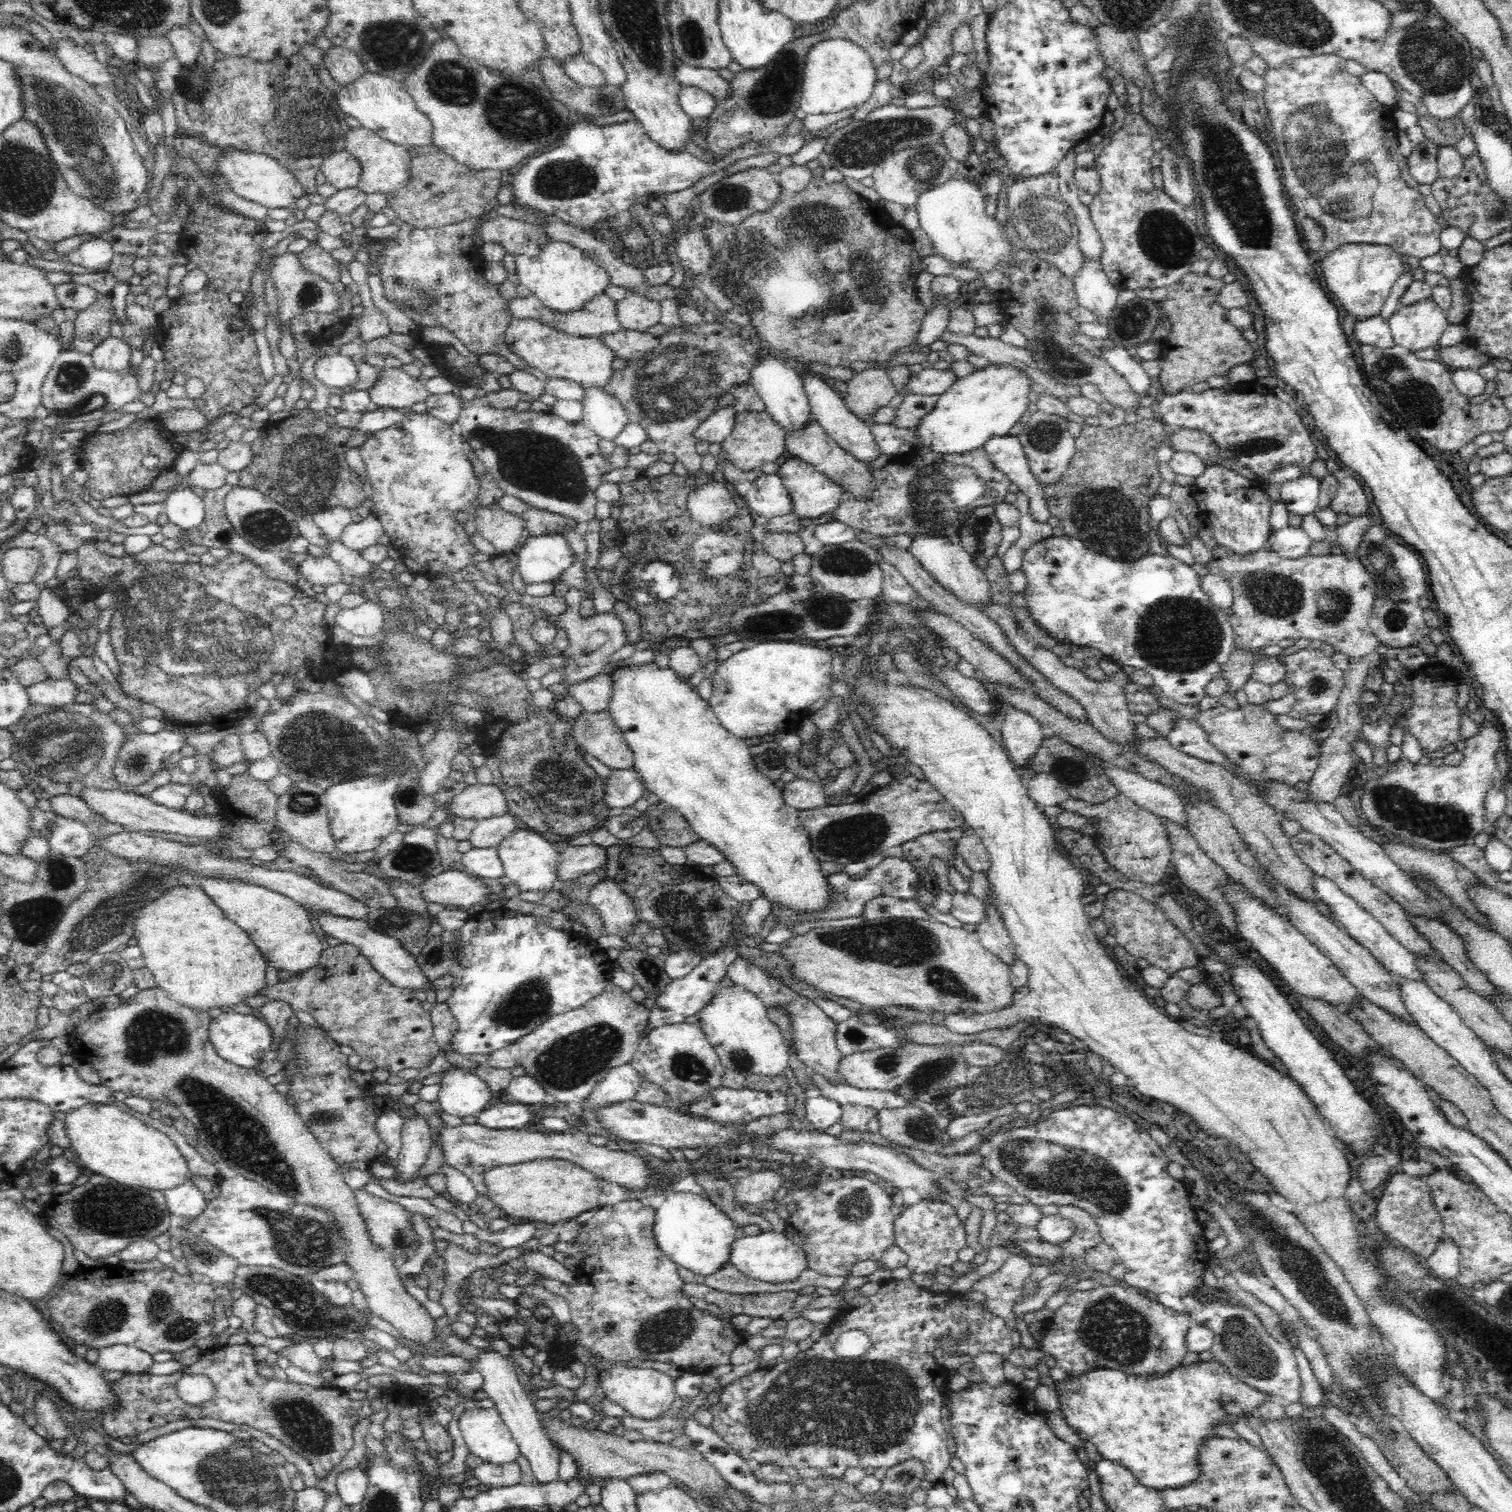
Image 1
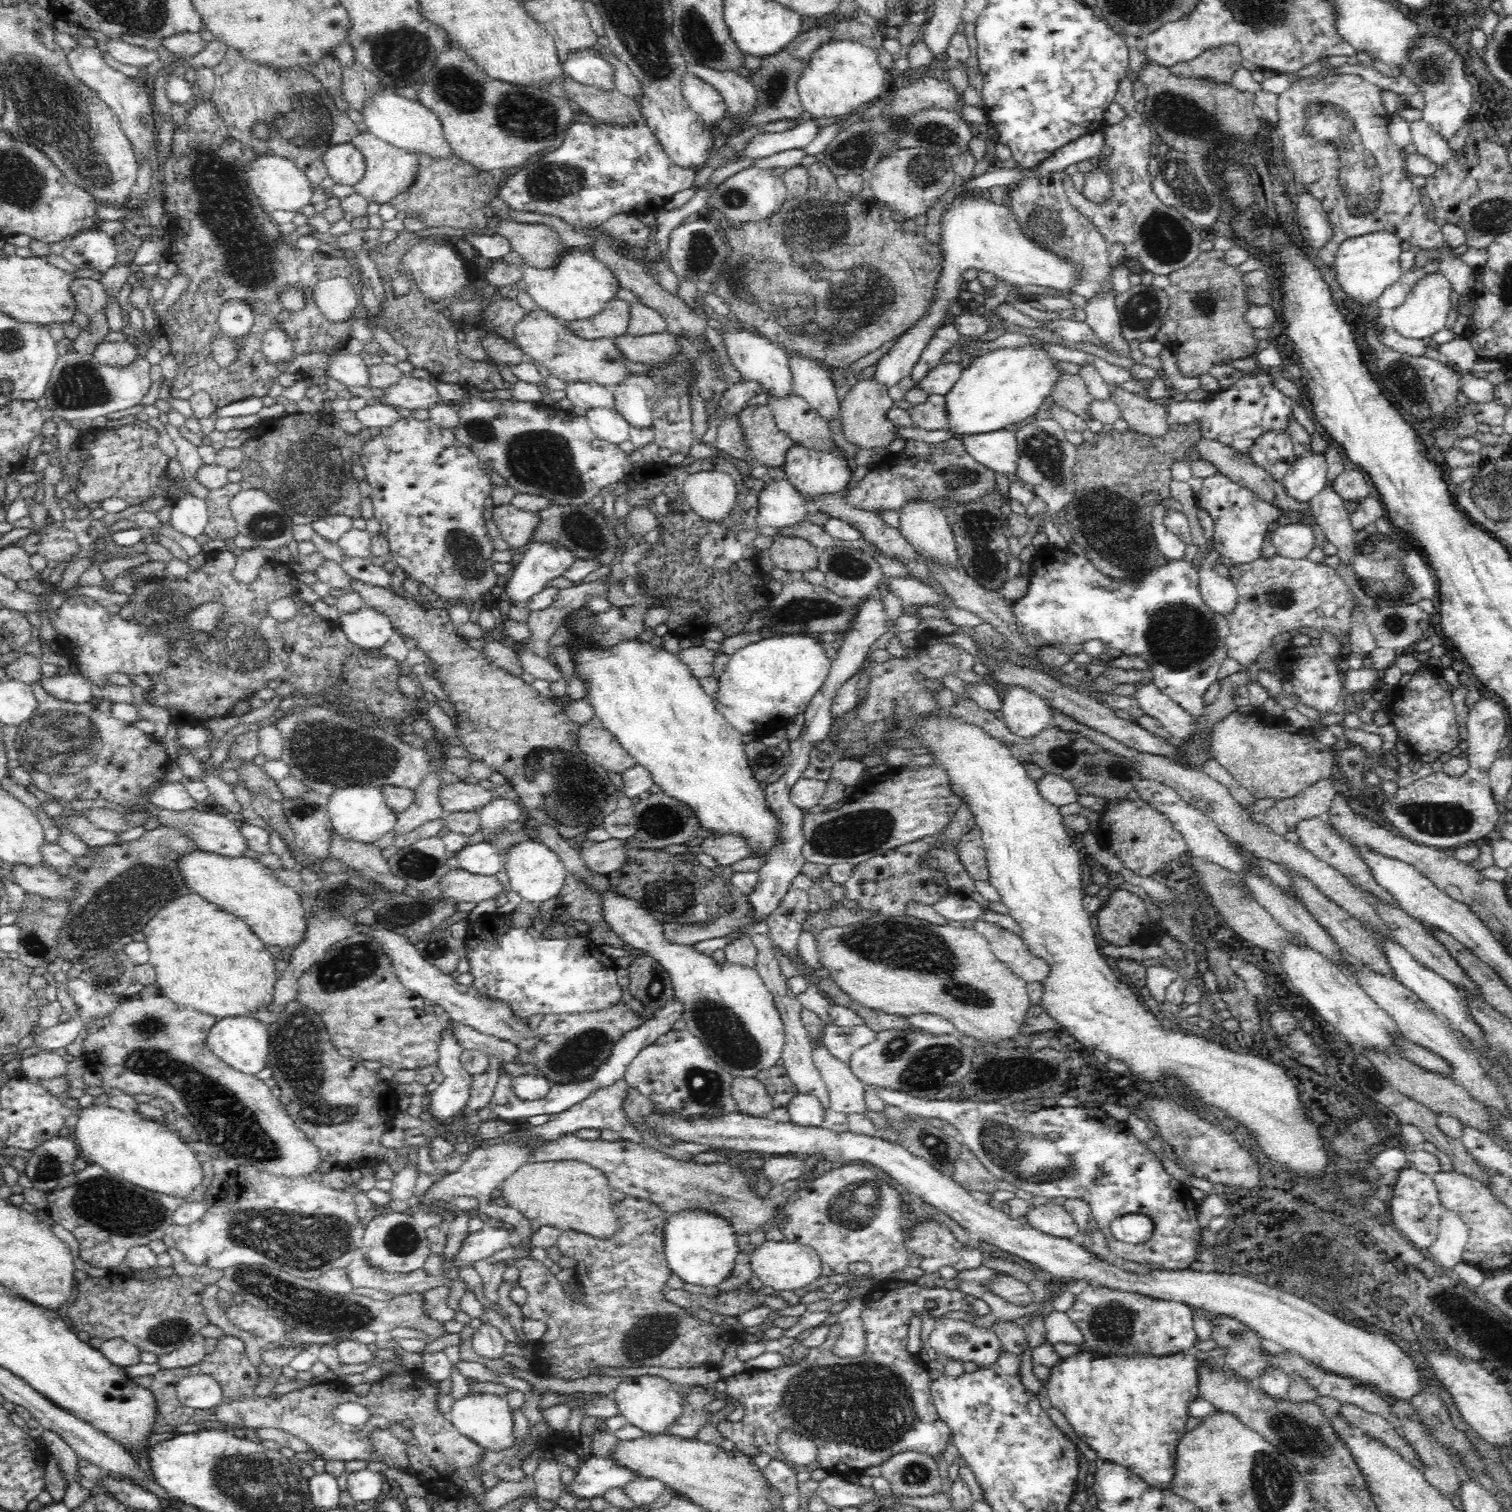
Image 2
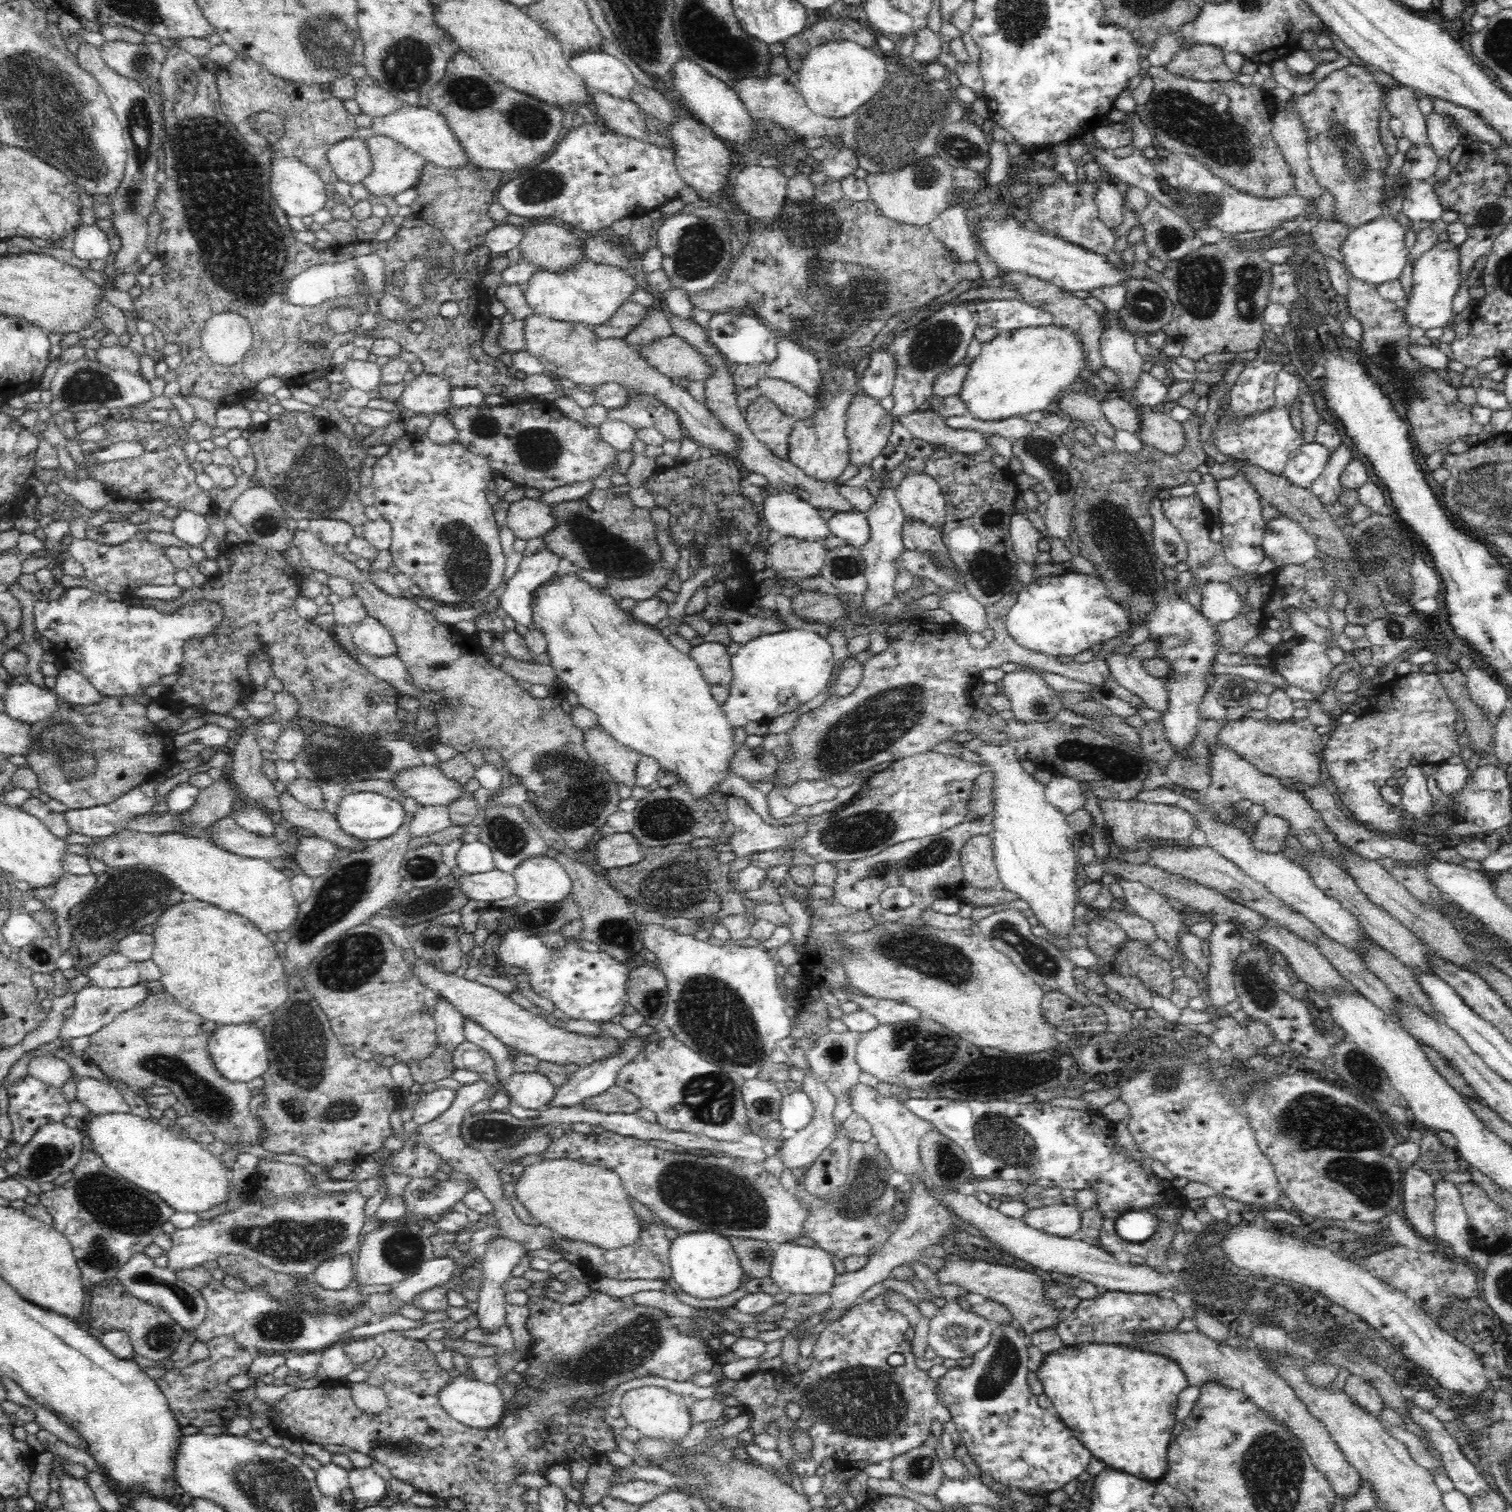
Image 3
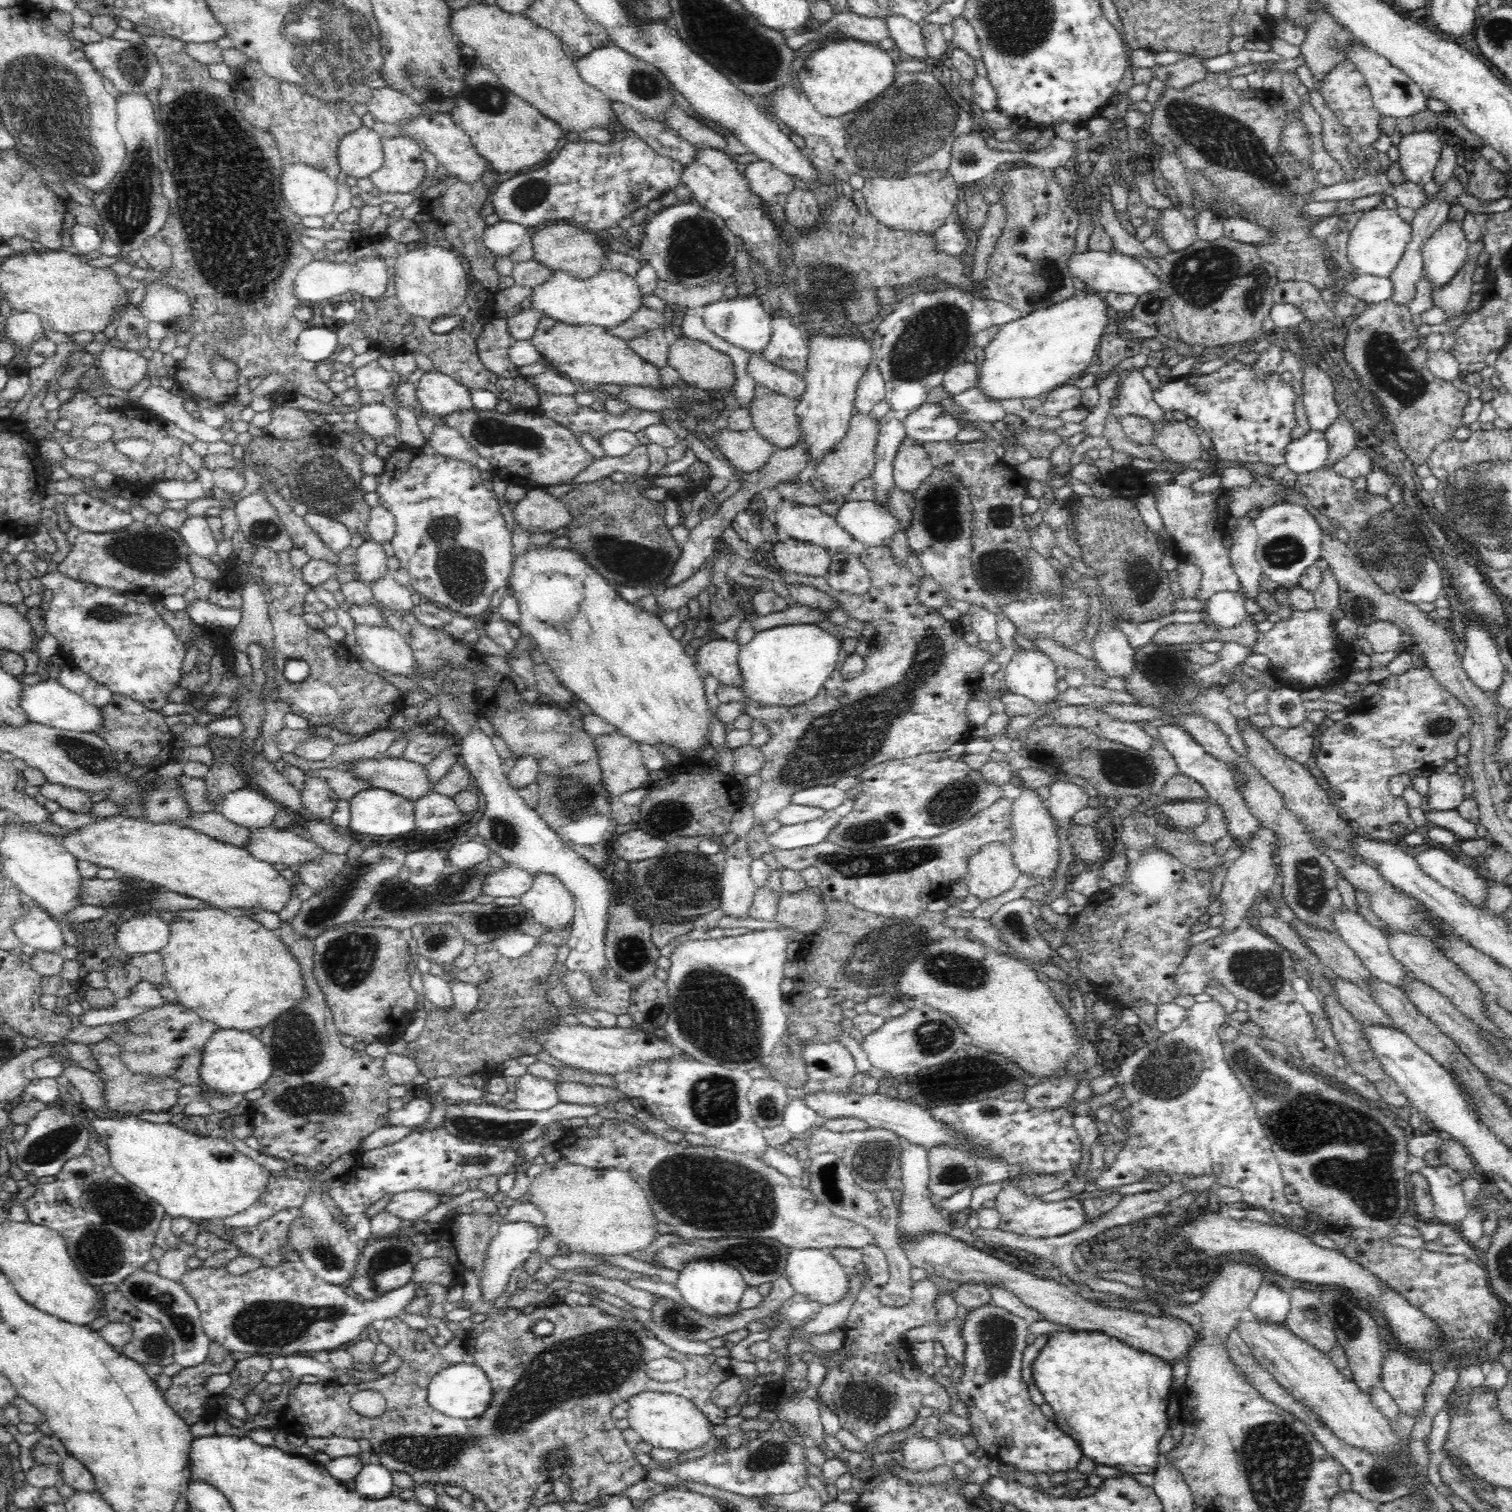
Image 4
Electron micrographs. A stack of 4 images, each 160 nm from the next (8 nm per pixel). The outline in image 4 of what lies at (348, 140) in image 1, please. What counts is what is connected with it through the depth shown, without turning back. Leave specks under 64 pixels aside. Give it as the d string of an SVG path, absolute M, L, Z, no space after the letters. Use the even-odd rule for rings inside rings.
M382 136L383 166L369 178L379 194L413 193L425 179L427 167L414 139Z

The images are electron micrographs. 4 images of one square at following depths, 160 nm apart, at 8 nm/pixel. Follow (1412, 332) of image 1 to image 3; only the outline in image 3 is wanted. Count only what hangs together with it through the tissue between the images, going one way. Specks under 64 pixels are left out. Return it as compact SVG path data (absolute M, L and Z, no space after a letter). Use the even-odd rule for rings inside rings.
M1450 239L1436 243L1417 258L1413 265L1413 284L1410 298L1404 300L1402 316L1410 328L1417 327L1429 331L1445 327L1453 312L1453 298L1459 289L1461 278L1461 264L1459 246Z

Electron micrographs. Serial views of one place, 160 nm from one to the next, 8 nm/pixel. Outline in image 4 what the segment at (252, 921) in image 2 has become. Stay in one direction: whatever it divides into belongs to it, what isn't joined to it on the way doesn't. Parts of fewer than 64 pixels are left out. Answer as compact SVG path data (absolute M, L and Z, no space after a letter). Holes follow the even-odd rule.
M112 815L98 819L79 829L71 830L67 836L57 836L70 854L78 861L84 860L96 866L110 868L126 879L138 879L150 882L158 887L164 887L170 892L178 892L191 898L206 902L209 907L228 911L228 908L238 908L243 912L248 910L268 910L276 912L284 910L293 896L293 882L280 876L272 864L261 862L251 856L245 848L226 844L194 829L177 824L160 824L142 819L130 819L122 815Z

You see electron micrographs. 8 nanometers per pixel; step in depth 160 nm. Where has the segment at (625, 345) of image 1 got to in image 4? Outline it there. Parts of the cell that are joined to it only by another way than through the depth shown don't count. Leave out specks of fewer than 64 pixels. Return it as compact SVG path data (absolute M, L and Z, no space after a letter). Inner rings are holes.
M680 335L671 338L667 351L667 363L680 374L680 380L688 386L702 390L733 390L736 383L735 365L727 354L716 350L705 341Z

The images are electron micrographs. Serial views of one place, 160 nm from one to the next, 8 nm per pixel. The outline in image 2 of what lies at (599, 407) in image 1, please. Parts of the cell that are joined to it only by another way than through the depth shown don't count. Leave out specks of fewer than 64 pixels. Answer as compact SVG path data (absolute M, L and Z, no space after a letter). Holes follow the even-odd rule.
M594 408L588 411L586 418L597 438L616 445L629 440L630 425L616 410Z

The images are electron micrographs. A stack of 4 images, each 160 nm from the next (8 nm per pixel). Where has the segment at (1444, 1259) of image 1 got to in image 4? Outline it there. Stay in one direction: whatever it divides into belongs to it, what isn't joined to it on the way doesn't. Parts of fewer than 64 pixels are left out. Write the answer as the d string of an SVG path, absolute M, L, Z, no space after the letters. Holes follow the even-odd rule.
M1426 1162L1418 1172L1429 1182L1437 1222L1455 1226L1466 1218L1468 1208L1459 1173L1448 1168L1448 1164L1430 1166Z

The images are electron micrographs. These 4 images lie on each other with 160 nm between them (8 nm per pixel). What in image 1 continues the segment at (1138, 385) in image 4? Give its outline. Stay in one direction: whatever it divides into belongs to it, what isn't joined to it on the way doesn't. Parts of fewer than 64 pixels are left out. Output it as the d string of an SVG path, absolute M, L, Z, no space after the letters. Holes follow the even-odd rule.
M1084 258L1084 264L1078 268L1073 282L1078 304L1097 314L1096 323L1106 325L1109 315L1118 304L1118 289L1110 285L1102 265L1093 259Z

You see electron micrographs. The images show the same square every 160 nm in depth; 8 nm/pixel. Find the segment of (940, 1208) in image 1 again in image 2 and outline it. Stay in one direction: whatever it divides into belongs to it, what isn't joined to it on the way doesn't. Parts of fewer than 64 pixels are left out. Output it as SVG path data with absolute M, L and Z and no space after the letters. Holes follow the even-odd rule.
M924 1222L912 1230L912 1238L903 1244L906 1250L922 1256L924 1272L932 1274L941 1266L952 1266L957 1272L982 1266L982 1251L960 1243L952 1232L938 1222Z

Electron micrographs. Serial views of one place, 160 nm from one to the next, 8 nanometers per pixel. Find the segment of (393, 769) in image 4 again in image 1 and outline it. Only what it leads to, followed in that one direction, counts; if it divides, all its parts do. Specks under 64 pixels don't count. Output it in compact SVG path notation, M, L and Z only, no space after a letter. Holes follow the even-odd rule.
M493 783L466 785L446 805L448 812L454 816L477 821L501 817L509 812L505 794Z

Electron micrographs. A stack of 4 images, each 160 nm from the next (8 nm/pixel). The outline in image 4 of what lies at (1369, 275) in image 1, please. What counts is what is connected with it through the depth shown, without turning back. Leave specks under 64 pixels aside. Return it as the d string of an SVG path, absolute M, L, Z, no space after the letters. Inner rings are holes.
M1376 207L1362 213L1347 240L1347 257L1358 268L1358 275L1389 278L1400 262L1411 239L1410 223L1404 221L1396 209Z

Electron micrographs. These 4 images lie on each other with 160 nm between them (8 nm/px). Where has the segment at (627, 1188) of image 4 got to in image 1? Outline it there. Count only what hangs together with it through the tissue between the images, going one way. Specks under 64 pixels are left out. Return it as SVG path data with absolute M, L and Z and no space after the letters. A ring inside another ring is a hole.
M538 1158L520 1164L490 1166L483 1174L483 1181L486 1183L486 1196L494 1202L495 1207L504 1210L507 1218L526 1218L526 1220L553 1225L574 1220L574 1218L584 1221L583 1213L599 1206L598 1196L606 1190L605 1184L595 1174L573 1162L556 1158Z

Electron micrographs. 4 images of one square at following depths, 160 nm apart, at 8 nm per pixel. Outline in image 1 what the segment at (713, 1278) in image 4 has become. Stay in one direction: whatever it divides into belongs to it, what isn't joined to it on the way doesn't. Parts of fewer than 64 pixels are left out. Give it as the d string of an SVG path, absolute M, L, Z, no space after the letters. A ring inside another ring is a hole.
M668 1192L666 1200L656 1209L656 1224L653 1226L657 1245L662 1252L682 1268L694 1274L710 1276L729 1262L730 1246L736 1239L738 1226L723 1211L708 1199L692 1192Z

